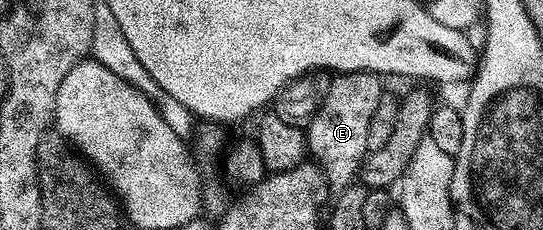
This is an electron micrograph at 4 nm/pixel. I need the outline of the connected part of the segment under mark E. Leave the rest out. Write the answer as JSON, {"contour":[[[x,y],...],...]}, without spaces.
{"contour":[[[349,73],[339,75],[331,82],[327,97],[311,124],[305,130],[307,147],[314,164],[323,173],[324,182],[338,191],[356,180],[360,165],[367,156],[369,119],[377,111],[377,103],[385,96],[385,89],[373,73]]]}

